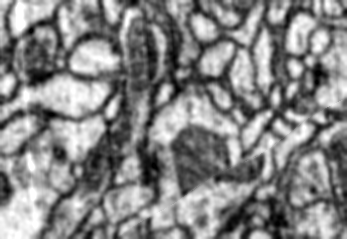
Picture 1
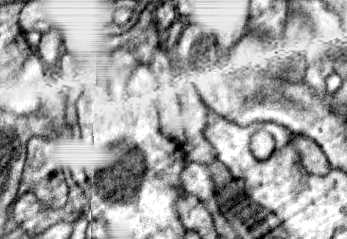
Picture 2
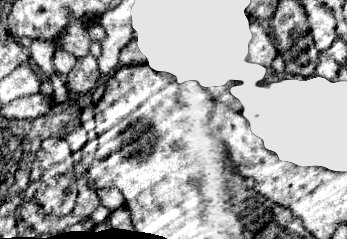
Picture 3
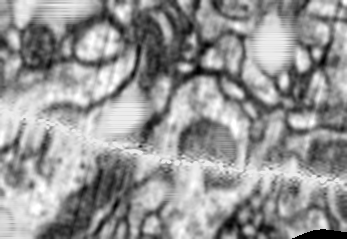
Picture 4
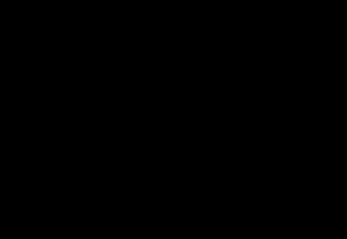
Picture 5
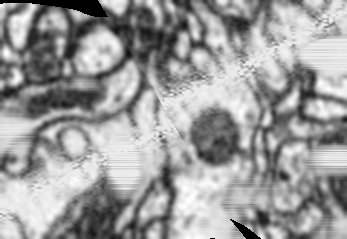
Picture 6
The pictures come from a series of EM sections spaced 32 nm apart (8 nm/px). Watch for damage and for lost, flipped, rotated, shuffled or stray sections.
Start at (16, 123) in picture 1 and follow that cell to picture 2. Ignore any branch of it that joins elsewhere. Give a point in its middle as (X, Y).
(314, 161)

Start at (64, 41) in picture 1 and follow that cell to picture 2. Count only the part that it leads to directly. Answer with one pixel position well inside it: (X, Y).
(266, 11)

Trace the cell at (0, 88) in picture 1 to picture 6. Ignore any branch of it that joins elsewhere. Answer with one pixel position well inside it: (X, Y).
(17, 76)

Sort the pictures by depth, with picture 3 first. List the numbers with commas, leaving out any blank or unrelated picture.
3, 6, 2, 4, 1

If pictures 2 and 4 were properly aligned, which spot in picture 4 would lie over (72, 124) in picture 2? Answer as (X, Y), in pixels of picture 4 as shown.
(255, 139)

